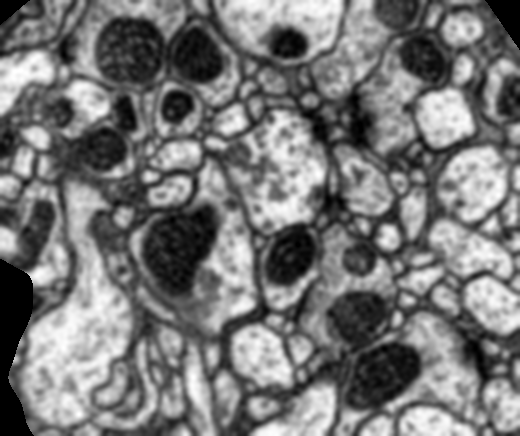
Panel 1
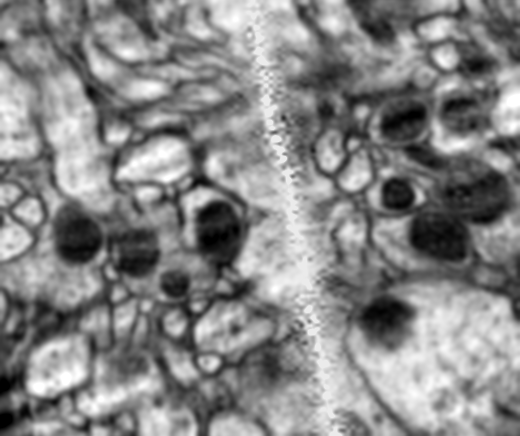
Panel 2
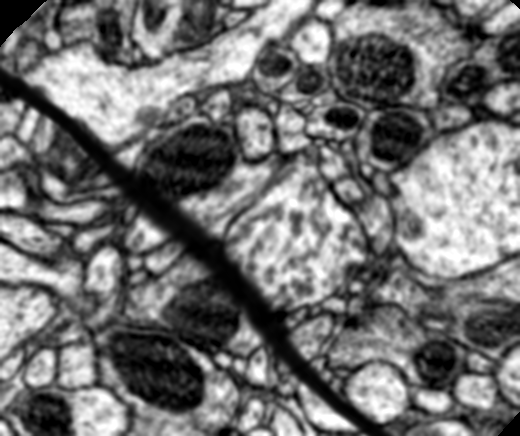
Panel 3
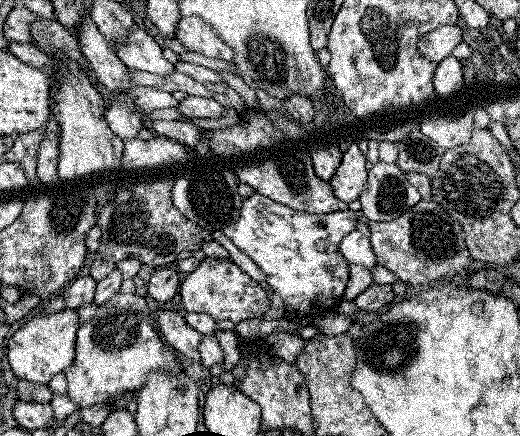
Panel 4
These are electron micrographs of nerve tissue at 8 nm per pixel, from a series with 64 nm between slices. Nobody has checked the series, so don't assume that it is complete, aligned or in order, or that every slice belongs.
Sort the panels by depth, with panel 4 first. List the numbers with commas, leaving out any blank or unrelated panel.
4, 2, 1, 3

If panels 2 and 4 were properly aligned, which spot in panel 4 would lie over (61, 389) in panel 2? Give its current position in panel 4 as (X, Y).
(51, 371)

